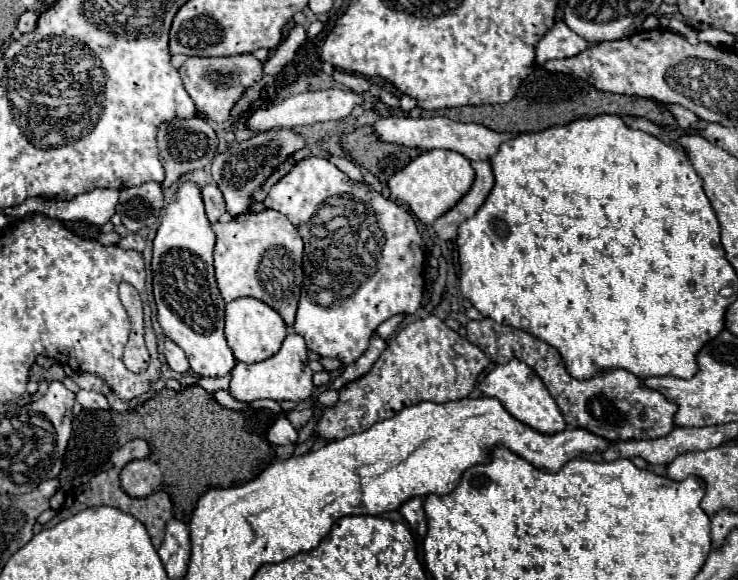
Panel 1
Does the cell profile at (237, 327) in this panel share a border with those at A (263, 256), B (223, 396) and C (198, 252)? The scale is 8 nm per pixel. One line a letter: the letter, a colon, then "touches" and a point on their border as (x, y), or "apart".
A: touches (266, 305)
B: apart
C: touches (224, 335)

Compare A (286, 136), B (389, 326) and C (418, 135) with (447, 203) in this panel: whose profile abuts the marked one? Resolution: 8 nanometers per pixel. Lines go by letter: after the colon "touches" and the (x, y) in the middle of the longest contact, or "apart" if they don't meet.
A: apart
B: apart
C: touches (448, 149)

